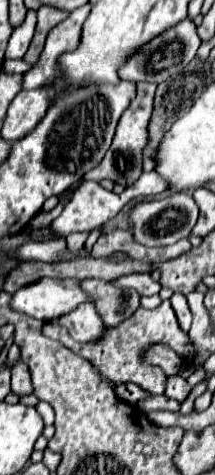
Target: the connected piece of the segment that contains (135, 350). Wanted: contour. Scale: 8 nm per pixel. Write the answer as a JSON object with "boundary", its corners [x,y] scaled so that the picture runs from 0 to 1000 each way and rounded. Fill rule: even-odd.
{"boundary":[[[763,632],[735,648],[716,653],[679,653],[679,648],[642,648],[586,678],[558,678],[530,691],[493,686],[493,703],[474,712],[456,712],[456,720],[409,720],[400,728],[381,728],[372,720],[344,720],[344,712],[326,712],[326,699],[288,686],[270,686],[260,678],[214,678],[205,682],[205,703],[223,712],[279,716],[298,728],[316,728],[335,741],[353,741],[363,749],[400,754],[409,762],[428,762],[493,796],[530,800],[530,804],[623,804],[651,817],[707,825],[707,829],[763,829],[763,813],[772,813],[772,787],[753,783],[744,771],[679,771],[660,762],[660,737],[688,724],[726,724],[726,720],[772,720],[791,724],[800,737],[819,737],[819,745],[837,745],[847,754],[893,754],[902,749],[902,728],[874,712],[874,703],[828,686],[828,669],[809,669],[809,653],[791,644],[781,632]]]}

